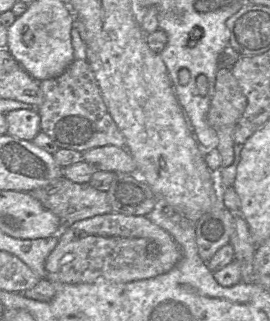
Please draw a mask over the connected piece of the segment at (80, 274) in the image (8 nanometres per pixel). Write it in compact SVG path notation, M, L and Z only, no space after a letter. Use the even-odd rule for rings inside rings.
M115 212L96 215L73 223L57 235L59 241L47 257L45 269L49 273L57 274L61 282L68 284L97 281L127 283L153 278L170 271L181 258L180 248L173 237L143 215L131 216Z

